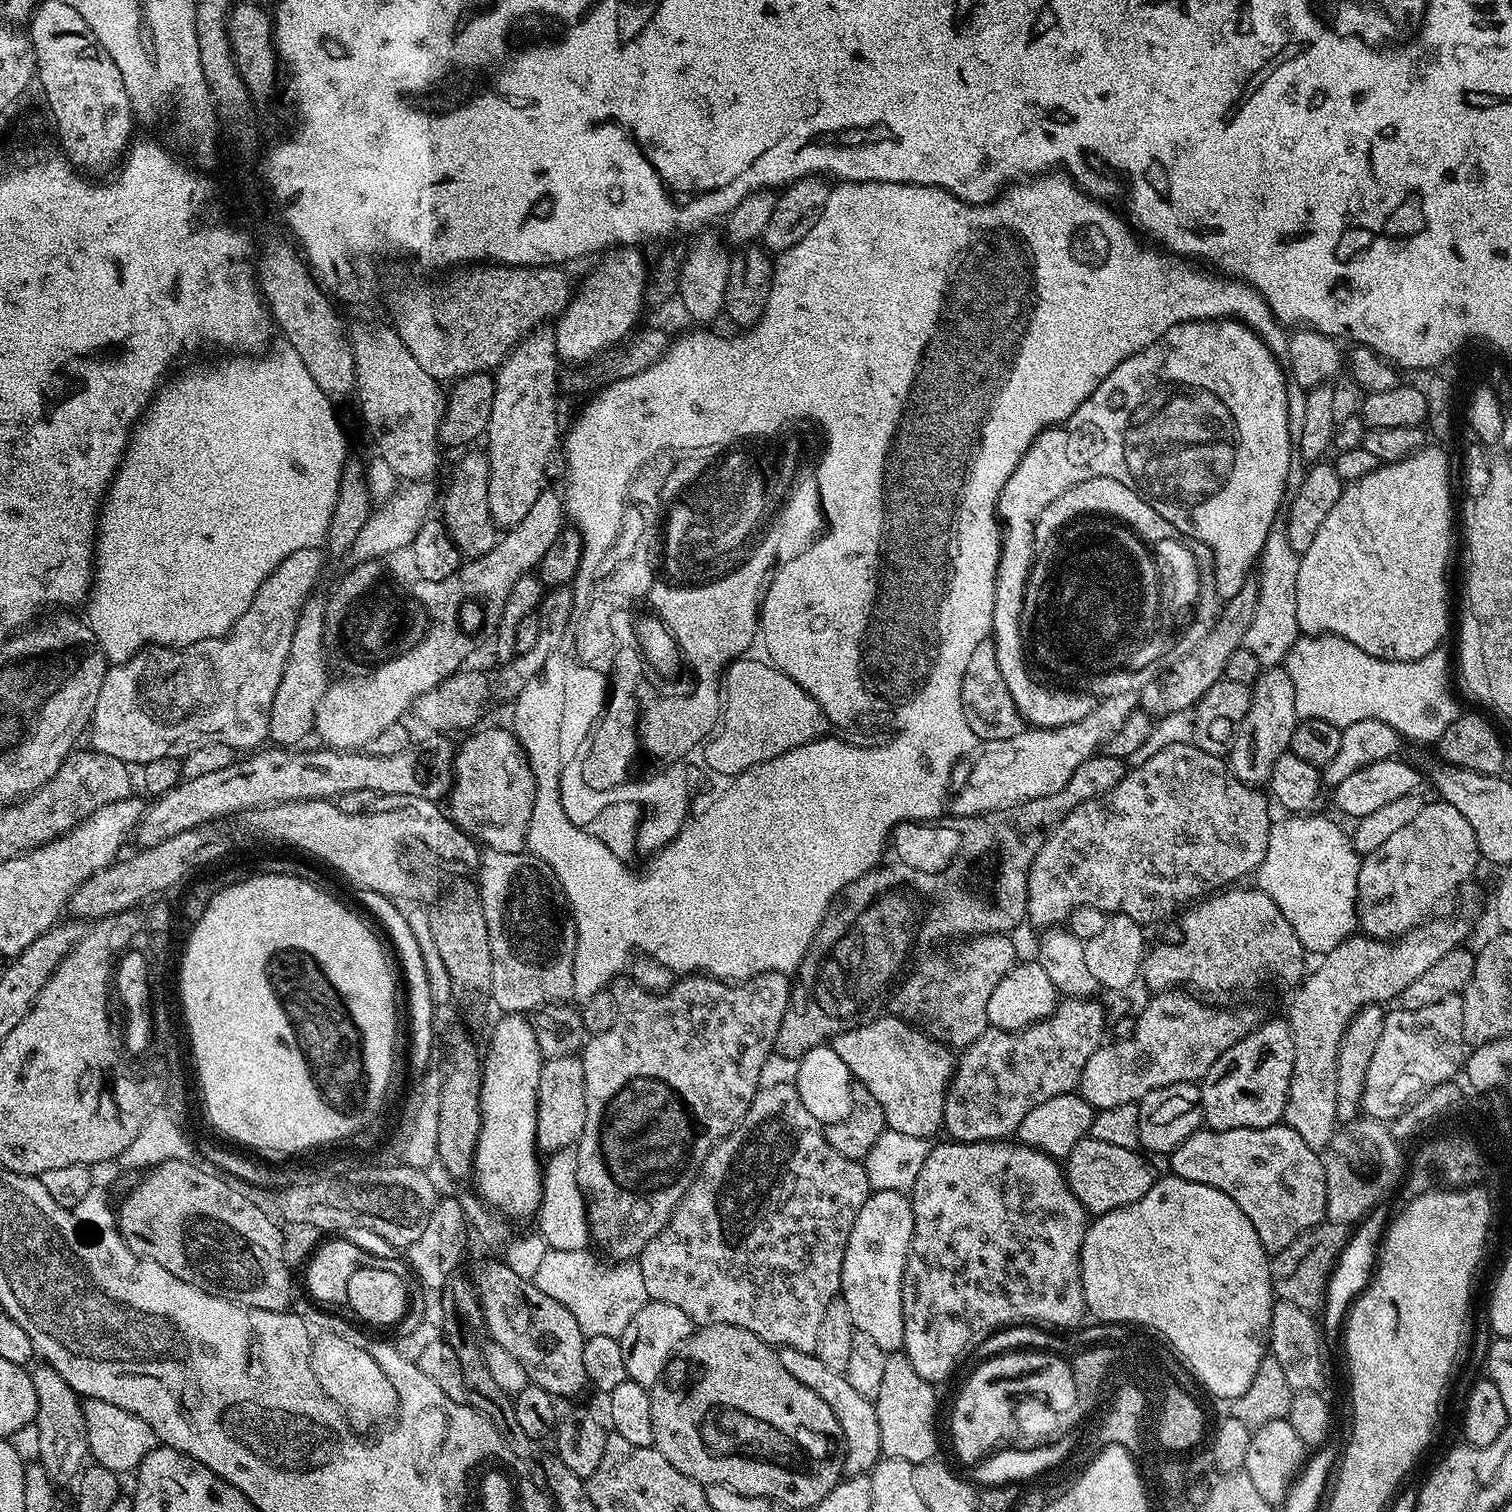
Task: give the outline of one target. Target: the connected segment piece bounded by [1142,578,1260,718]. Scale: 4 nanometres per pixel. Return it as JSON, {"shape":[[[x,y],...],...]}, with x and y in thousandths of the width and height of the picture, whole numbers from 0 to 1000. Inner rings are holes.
{"shape":[[[827,382],[809,400],[807,409],[805,413],[798,420],[796,424],[793,425],[790,430],[787,430],[783,434],[780,435],[773,444],[765,446],[755,456],[755,468],[760,474],[767,475],[772,474],[774,471],[785,472],[790,469],[794,465],[798,456],[803,454],[810,447],[811,438],[813,438],[813,433],[819,430],[823,425],[824,417],[827,417],[827,411],[829,411],[829,403],[832,401],[833,395],[833,384],[831,382]]]}

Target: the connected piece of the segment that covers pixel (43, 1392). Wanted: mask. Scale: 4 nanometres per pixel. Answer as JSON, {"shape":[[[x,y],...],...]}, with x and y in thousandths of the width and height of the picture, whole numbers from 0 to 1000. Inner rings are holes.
{"shape":[[[28,901],[21,905],[22,922],[25,922],[25,931],[22,941],[25,943],[25,968],[30,972],[34,981],[38,983],[47,982],[52,977],[59,965],[57,938],[54,924],[36,906]],[[56,965],[56,966],[56,966]]]}

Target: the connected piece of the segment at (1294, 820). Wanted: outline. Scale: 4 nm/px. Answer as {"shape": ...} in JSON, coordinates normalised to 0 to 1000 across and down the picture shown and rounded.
{"shape":[[[857,538],[854,541],[849,541],[852,542],[846,542],[845,542],[843,544],[841,546],[841,548],[840,549],[840,552],[839,552],[839,562],[837,562],[837,567],[833,571],[833,573],[831,575],[829,577],[829,585],[830,587],[833,587],[833,589],[837,590],[839,594],[845,599],[845,602],[848,602],[848,604],[851,606],[851,610],[853,610],[853,612],[856,612],[856,618],[858,618],[858,623],[861,623],[861,626],[862,626],[863,630],[868,631],[868,630],[871,630],[871,631],[875,631],[876,630],[879,630],[880,628],[882,628],[882,626],[885,626],[888,622],[890,622],[890,620],[895,618],[897,616],[898,609],[897,608],[897,589],[898,589],[898,575],[899,575],[899,569],[901,568],[900,564],[897,563],[897,560],[894,558],[894,554],[892,551],[888,550],[888,548],[886,548],[881,542],[880,539],[878,538]]]}

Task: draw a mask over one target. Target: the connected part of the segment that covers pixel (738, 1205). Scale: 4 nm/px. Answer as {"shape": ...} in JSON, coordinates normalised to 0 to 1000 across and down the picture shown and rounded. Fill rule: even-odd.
{"shape":[[[526,717],[503,720],[496,729],[496,734],[493,734],[491,742],[479,754],[476,754],[469,761],[456,787],[454,787],[451,795],[448,795],[446,803],[442,806],[442,810],[435,817],[430,819],[430,821],[427,821],[427,824],[423,827],[422,835],[427,849],[429,859],[443,861],[443,864],[448,864],[448,866],[451,866],[451,869],[454,869],[454,872],[456,872],[460,877],[467,876],[491,877],[491,880],[496,880],[496,882],[504,885],[507,889],[539,894],[544,872],[550,860],[556,857],[557,832],[560,829],[562,813],[565,813],[565,806],[567,806],[567,800],[570,800],[575,790],[571,769],[568,767],[557,766],[557,763],[554,763],[554,761],[552,761],[549,755],[546,755],[545,747],[546,744],[542,743],[542,741],[533,734]]]}

